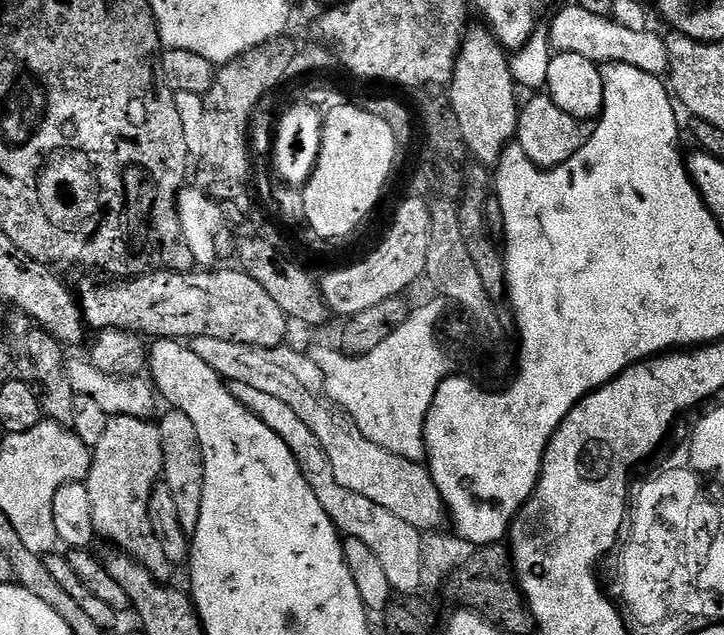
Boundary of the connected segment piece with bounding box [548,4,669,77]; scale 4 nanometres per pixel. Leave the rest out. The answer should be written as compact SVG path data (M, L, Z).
M573 4L555 16L550 30L548 29L548 37L555 51L581 54L582 58L597 64L635 66L646 73L661 77L668 72L669 52L667 41L654 32L651 29L629 30L618 26L611 17L592 14L579 4Z

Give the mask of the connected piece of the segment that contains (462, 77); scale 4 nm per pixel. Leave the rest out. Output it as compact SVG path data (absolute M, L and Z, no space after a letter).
M473 27L465 35L460 54L456 57L456 69L450 85L450 111L458 118L458 126L468 147L469 157L477 165L495 166L500 162L500 155L513 143L516 136L518 112L516 96L512 93L514 85L509 53L500 47L487 27L479 27Z

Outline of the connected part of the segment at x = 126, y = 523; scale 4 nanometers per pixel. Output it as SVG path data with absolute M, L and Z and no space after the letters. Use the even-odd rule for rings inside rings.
M114 416L111 417L106 426L106 430L102 434L102 438L98 438L98 442L92 448L92 465L88 471L87 486L88 494L90 496L90 514L94 518L94 526L97 533L101 537L112 543L119 551L125 552L127 556L133 556L139 564L144 566L150 572L152 577L161 582L171 581L172 572L174 572L174 565L166 558L166 553L162 550L162 545L159 544L158 538L154 538L154 526L150 522L150 494L154 485L161 483L164 474L164 439L160 436L160 429L152 420L139 420L138 418L130 418L129 416Z

